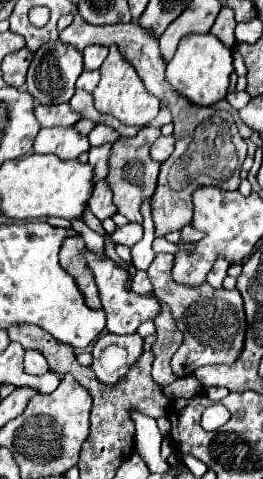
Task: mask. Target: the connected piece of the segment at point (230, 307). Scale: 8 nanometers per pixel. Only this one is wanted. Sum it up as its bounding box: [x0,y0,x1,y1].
[148,254,246,378]

